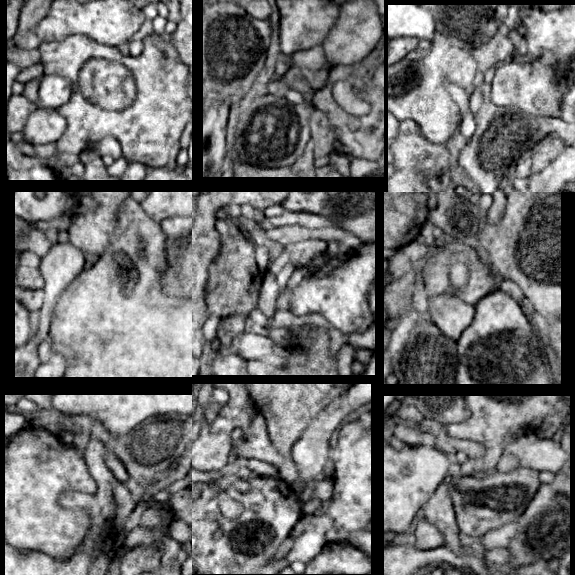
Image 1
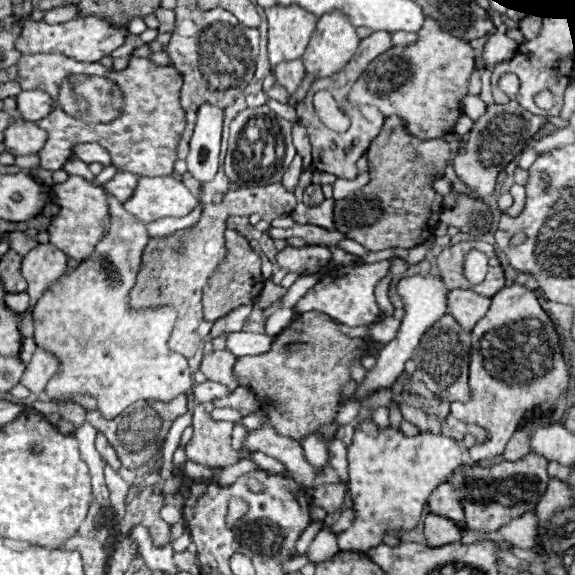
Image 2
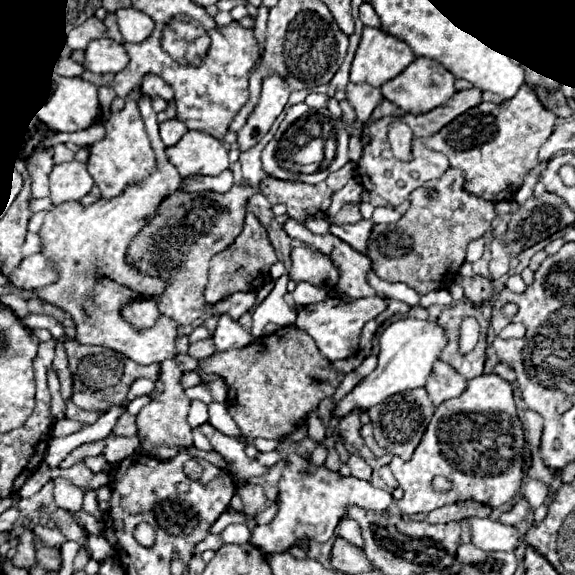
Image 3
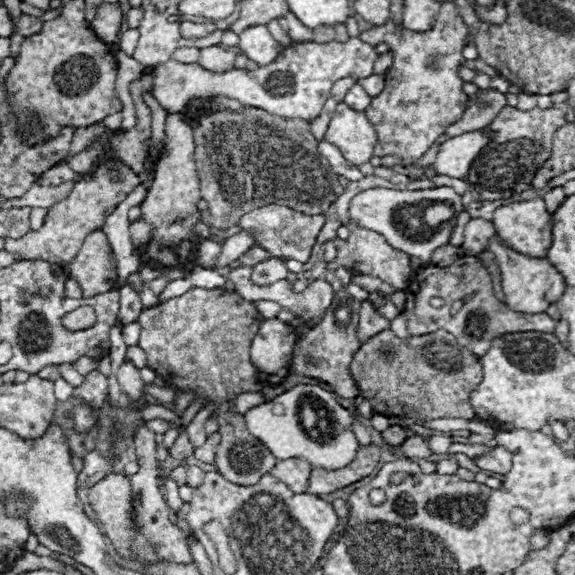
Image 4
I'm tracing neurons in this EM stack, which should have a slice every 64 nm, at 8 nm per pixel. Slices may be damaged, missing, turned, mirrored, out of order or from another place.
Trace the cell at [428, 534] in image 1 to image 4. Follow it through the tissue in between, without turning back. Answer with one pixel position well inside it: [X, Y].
[109, 498]

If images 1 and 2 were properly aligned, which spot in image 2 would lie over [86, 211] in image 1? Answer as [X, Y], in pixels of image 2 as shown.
[66, 213]

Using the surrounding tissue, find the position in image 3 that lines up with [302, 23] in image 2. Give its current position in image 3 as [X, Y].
[402, 54]

